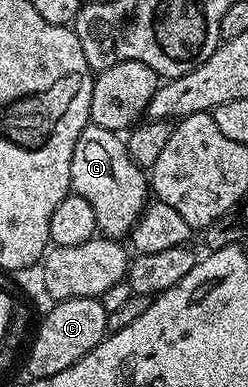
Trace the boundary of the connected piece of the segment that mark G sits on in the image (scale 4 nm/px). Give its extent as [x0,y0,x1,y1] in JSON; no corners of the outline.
[70,126,150,240]

